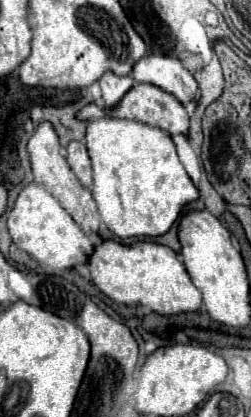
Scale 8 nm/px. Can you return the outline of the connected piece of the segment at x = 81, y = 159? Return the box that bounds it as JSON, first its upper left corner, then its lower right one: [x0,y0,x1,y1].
[66,141,92,187]

